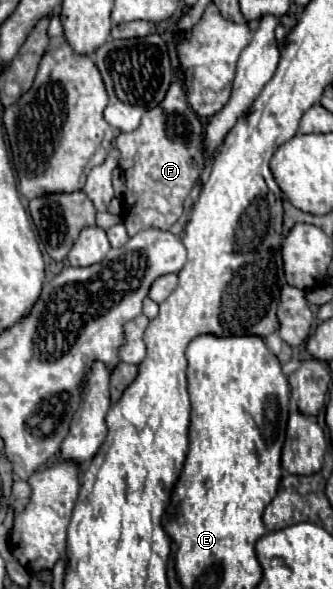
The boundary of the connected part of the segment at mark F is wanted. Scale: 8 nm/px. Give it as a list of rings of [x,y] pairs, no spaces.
[[[175,78],[165,100],[145,112],[137,130],[121,132],[115,138],[115,146],[119,150],[119,168],[127,184],[123,200],[123,224],[127,234],[135,236],[145,228],[169,230],[183,214],[183,200],[203,168],[203,126],[187,102],[183,78]]]

